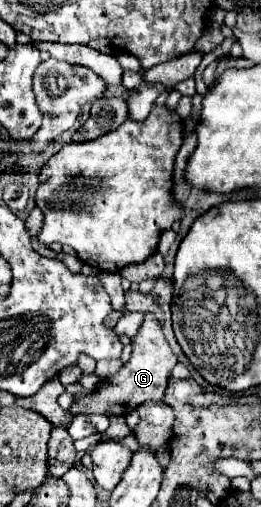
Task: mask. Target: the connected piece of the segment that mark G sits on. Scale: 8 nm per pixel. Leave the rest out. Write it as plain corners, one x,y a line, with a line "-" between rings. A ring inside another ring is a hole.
148,313
144,315
144,323
140,327
140,333
132,341
134,341
132,359
126,365
122,365
122,369
118,373
102,379
98,383
96,391
90,391
86,395
76,393
74,395
76,403
68,409
70,417
76,417
78,413
86,413
86,415
100,413
100,415
108,415
108,417
128,415
144,401
150,401
150,399
158,401
164,397
164,391
166,391
166,385
170,379
170,371
174,369
174,365
178,361
176,361
176,355
170,351
166,339
162,335
160,323
156,321
154,315
148,315

